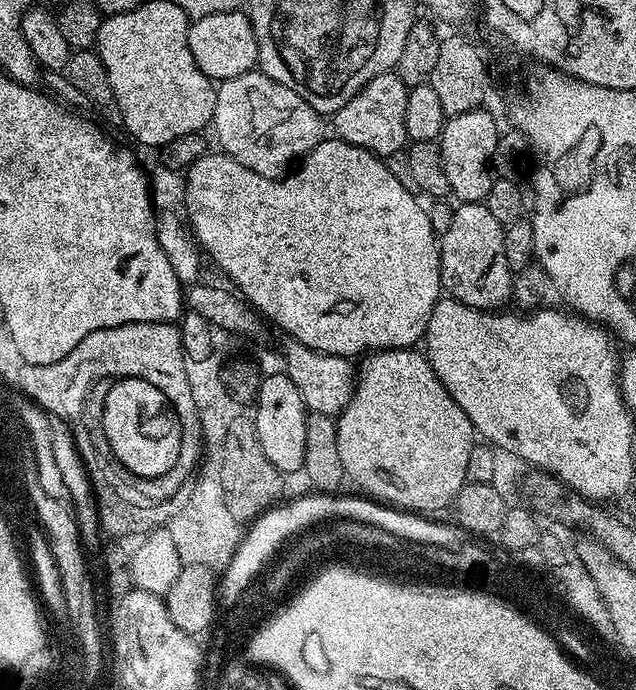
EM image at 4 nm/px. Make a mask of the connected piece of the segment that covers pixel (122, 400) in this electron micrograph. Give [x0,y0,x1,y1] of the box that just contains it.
[102,379,181,478]

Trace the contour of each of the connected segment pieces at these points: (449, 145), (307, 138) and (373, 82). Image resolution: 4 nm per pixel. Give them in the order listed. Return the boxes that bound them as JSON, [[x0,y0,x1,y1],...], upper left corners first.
[[438,107,501,202],[211,70,321,180],[331,70,409,158]]

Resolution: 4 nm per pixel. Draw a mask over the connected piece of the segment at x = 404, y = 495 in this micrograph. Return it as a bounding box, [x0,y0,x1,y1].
[335,350,474,514]

